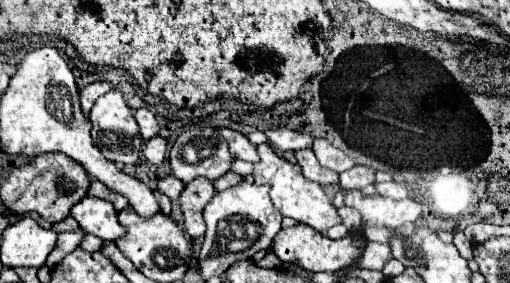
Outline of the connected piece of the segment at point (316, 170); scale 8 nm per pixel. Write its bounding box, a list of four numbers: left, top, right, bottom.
[296,150,338,186]

